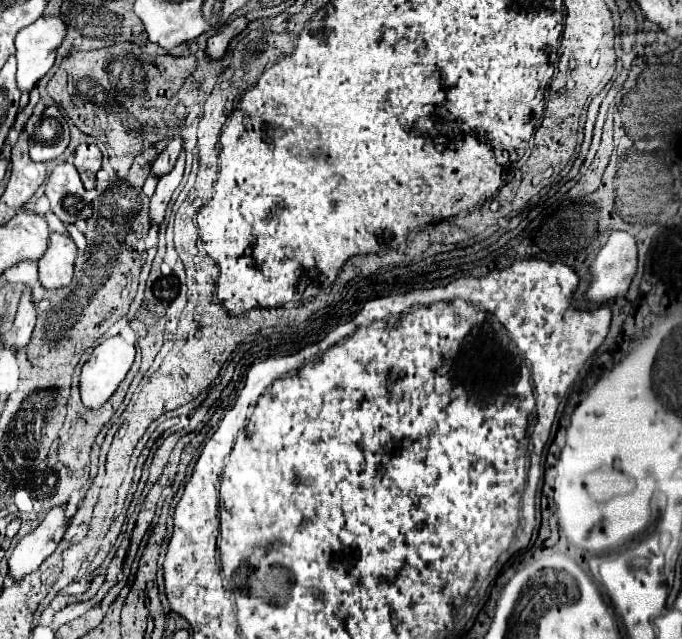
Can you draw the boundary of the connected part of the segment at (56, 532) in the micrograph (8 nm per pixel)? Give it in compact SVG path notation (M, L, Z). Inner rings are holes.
M57 505L47 511L45 519L25 537L21 537L9 559L9 571L15 579L35 571L43 559L47 559L63 539L69 527L67 505Z

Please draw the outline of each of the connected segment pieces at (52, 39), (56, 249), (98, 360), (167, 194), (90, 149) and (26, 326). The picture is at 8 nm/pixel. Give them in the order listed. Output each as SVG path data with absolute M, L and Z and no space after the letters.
M61 15L39 17L15 37L17 85L21 93L31 93L35 83L53 67L55 51L65 37Z
M53 233L49 237L49 247L39 259L39 281L45 289L57 289L71 283L73 261L77 257L77 247L71 237Z
M121 335L107 337L101 345L97 345L81 369L81 401L85 407L101 407L117 389L117 385L125 379L131 363L135 359L135 345L127 343Z
M181 149L179 159L175 161L175 167L167 175L159 177L157 189L155 189L153 197L151 197L151 213L149 213L151 215L151 223L161 223L163 221L167 203L169 203L173 191L177 189L181 177L183 177L183 169L185 169L185 151Z
M81 143L75 151L75 167L81 175L85 189L95 187L95 173L101 167L101 151L93 143Z
M27 289L21 297L17 317L13 323L13 329L3 333L3 347L5 349L23 349L33 333L35 327L35 305L31 301L31 289Z

